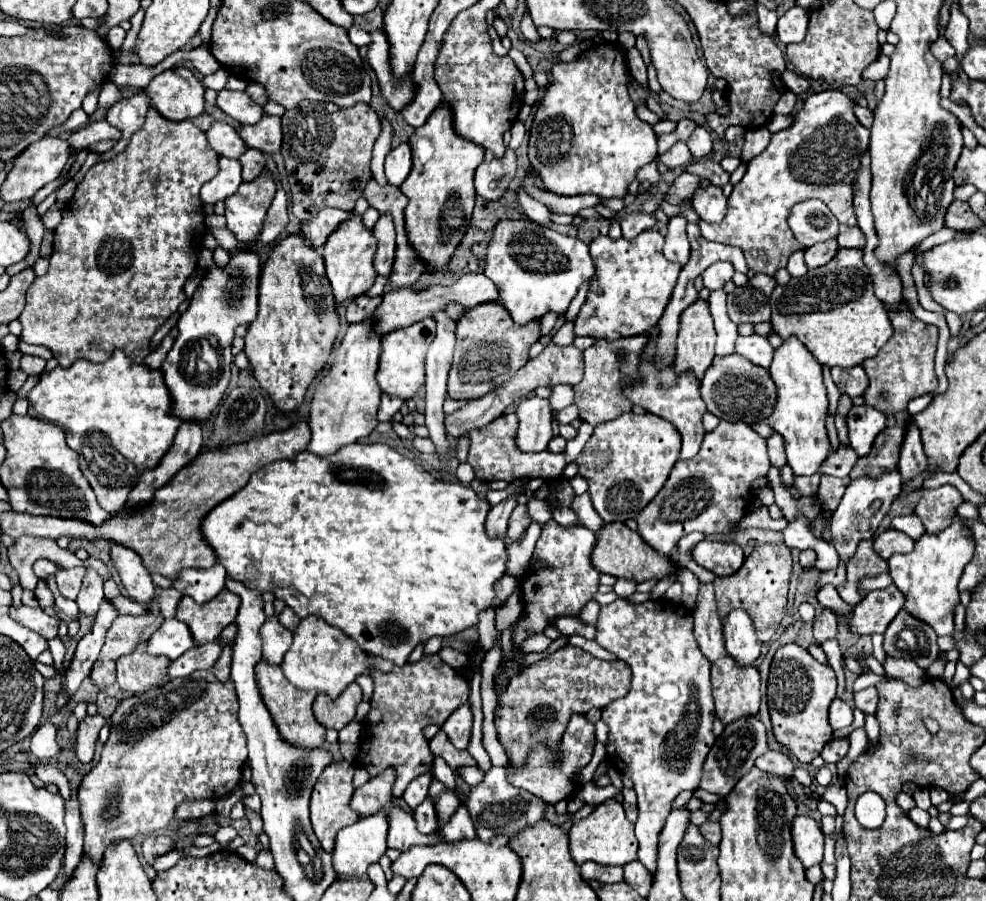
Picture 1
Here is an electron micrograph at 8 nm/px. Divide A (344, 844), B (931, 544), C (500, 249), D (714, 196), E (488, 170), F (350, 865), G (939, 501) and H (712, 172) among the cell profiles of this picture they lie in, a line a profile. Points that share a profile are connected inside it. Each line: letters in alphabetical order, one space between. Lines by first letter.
A F
B
C
D
E
G
H

